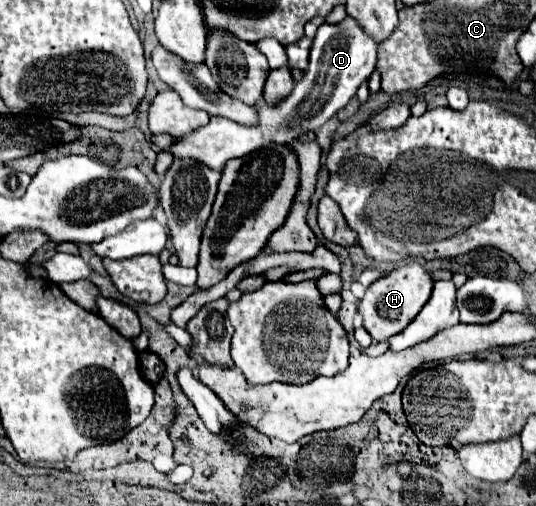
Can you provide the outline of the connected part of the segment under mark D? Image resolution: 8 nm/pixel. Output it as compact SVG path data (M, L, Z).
M346 16L338 24L324 22L314 36L308 72L302 76L300 82L294 84L294 90L278 104L256 104L256 126L244 126L228 118L212 116L212 120L206 126L198 128L198 132L174 142L174 146L170 146L170 152L176 158L198 158L202 164L222 170L228 160L248 156L258 148L270 144L290 146L302 134L310 134L324 126L340 108L350 102L358 86L366 82L374 72L378 62L378 46L380 42L366 34L364 28L352 16Z

